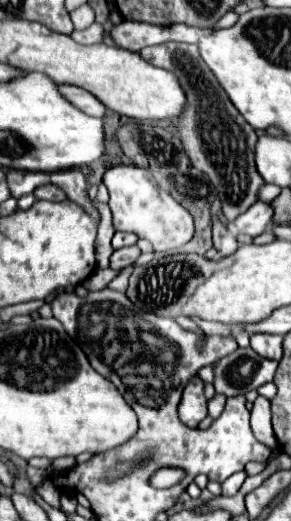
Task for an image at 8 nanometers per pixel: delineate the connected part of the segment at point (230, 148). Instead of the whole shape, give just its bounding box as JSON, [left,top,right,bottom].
[140,42,264,220]

